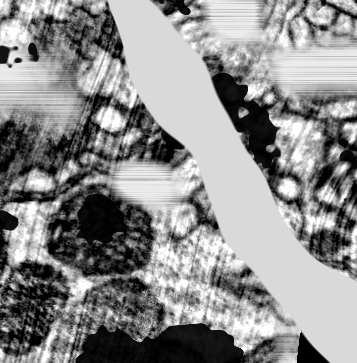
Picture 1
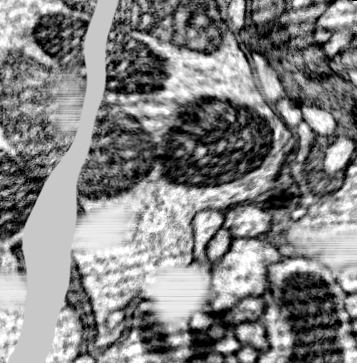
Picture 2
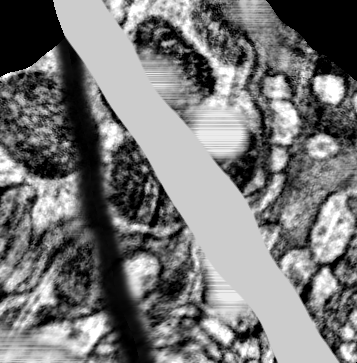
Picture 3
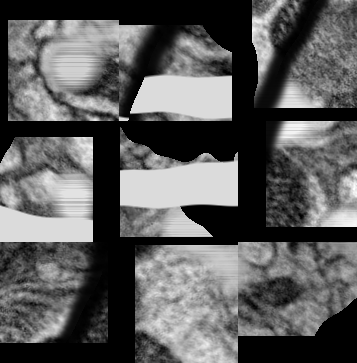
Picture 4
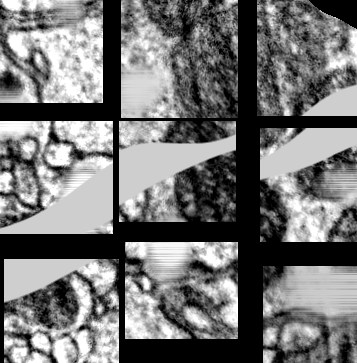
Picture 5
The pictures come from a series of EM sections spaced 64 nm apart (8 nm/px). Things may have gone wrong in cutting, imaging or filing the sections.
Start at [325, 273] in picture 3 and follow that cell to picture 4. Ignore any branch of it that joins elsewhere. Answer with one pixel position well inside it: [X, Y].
[193, 45]

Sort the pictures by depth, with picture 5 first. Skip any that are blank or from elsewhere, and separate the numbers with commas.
5, 2, 1, 4, 3

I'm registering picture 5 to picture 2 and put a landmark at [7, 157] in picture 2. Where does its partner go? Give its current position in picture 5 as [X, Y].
[222, 1]

